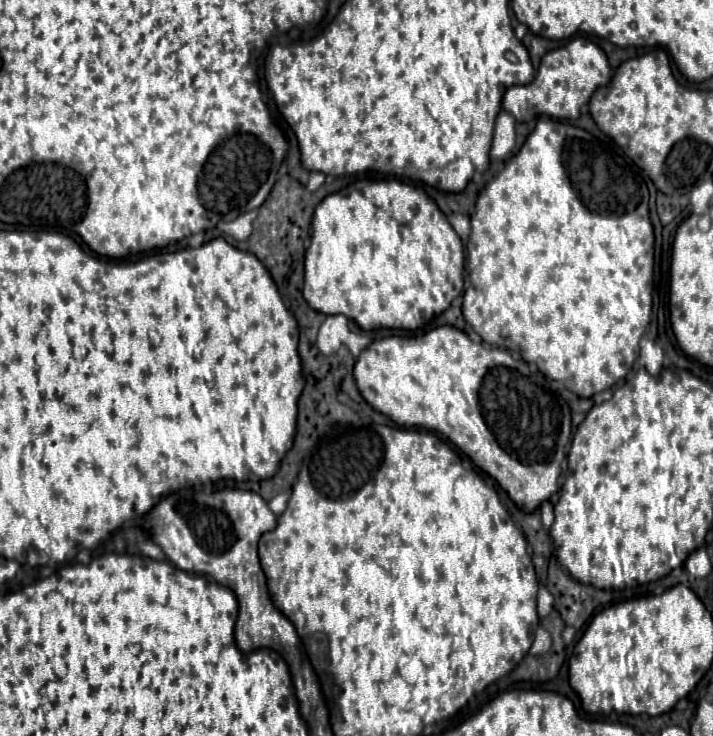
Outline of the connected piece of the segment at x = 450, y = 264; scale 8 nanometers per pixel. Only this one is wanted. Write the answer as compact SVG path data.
M356 180L354 184L328 194L314 210L312 216L312 236L310 236L310 246L304 254L304 298L306 302L314 308L320 310L324 314L344 314L348 318L354 318L356 324L364 330L372 330L372 328L404 328L404 330L416 330L422 328L424 324L428 324L428 320L440 312L444 312L450 302L460 296L464 292L464 280L462 280L462 272L464 272L464 246L462 240L458 238L458 234L454 232L454 228L450 226L450 222L446 220L446 216L442 214L442 210L438 208L438 204L422 190L416 186L410 186L402 180Z

